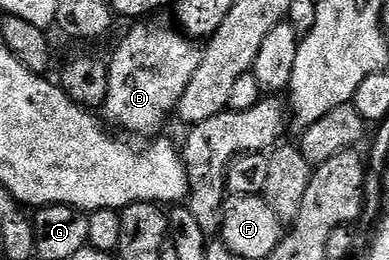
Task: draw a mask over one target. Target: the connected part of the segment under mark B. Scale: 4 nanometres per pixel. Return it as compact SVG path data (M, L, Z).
M157 20L130 25L133 27L118 44L113 58L108 59L109 79L103 118L105 114L104 121L110 127L122 126L126 130L122 131L129 136L157 136L164 131L161 129L165 121L176 111L187 84L191 84L191 76L195 76L201 63L203 50L194 39L178 32L172 25L160 26L153 21Z

